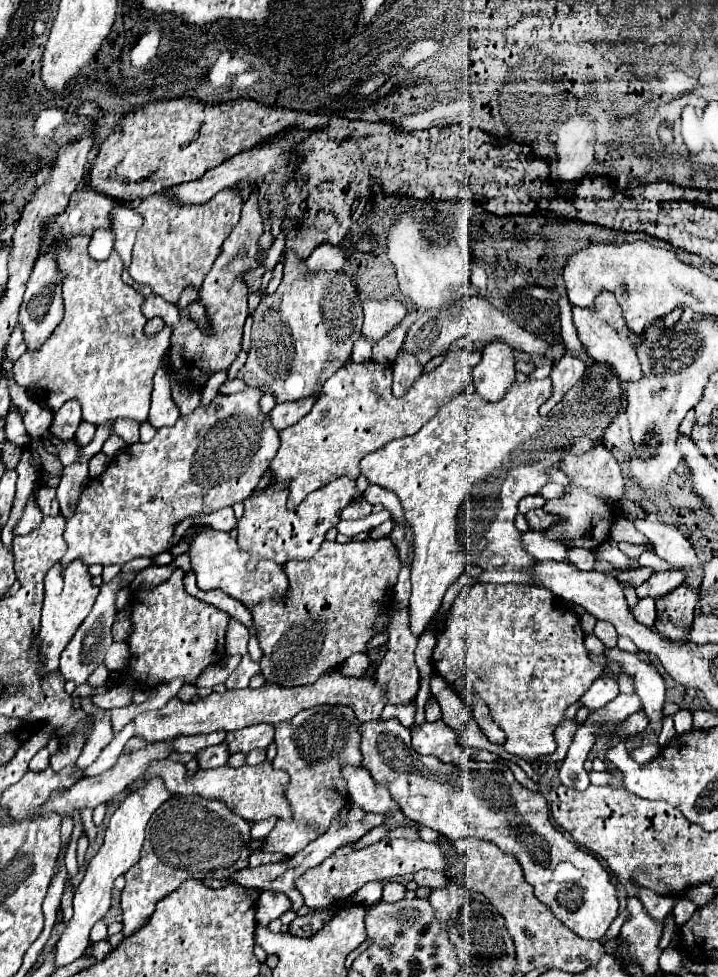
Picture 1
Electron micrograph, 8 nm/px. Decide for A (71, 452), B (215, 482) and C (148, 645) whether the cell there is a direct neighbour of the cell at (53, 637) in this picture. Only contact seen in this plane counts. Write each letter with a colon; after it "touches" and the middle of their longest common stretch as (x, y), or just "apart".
A: apart
B: touches (73, 561)
C: apart

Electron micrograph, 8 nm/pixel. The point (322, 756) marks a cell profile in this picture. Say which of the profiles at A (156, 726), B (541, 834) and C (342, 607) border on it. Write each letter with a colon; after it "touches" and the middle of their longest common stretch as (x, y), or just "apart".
A: touches (323, 704)
B: touches (360, 744)
C: apart

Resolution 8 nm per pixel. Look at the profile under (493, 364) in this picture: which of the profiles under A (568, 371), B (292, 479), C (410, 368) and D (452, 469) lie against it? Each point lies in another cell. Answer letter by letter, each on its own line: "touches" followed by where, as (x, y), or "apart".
A: apart
B: touches (475, 368)
C: apart
D: touches (491, 400)

